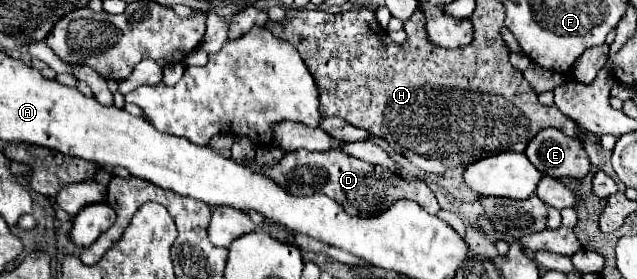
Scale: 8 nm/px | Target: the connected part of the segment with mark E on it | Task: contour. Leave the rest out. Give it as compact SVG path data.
M556 128L540 130L524 154L544 176L584 178L590 172L590 160L582 142Z

